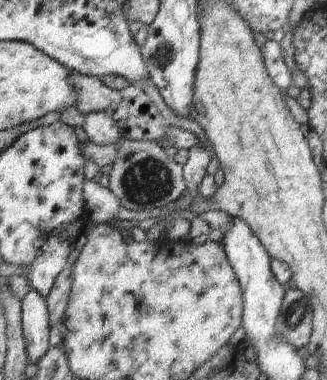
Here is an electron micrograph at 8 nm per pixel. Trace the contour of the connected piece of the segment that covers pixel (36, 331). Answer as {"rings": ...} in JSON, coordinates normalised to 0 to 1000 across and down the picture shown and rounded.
{"rings":[[[95,761],[67,787],[67,866],[86,958],[113,958],[150,921],[150,816],[141,784]]]}

